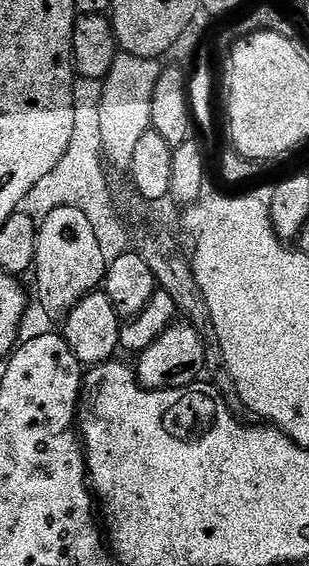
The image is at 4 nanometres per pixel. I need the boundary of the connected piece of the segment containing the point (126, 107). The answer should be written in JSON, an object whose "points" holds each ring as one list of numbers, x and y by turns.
{"points":[[120,54,106,75,100,107,100,127,105,159,111,165,114,163,122,170,129,169,136,142,140,142,144,133,151,131,152,94,162,70,163,65,158,60]]}

